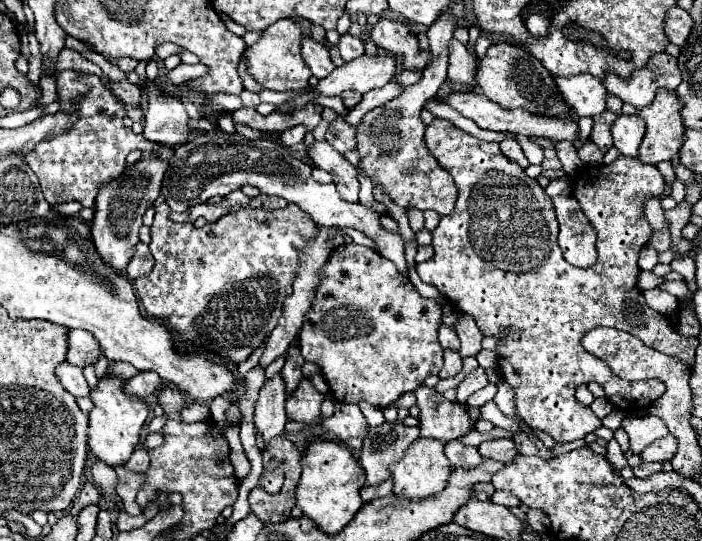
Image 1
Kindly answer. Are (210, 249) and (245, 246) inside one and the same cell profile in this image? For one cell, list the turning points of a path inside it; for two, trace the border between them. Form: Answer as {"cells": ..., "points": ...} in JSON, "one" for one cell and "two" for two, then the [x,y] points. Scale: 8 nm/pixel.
{"cells":"one","points":[[230,245]]}

